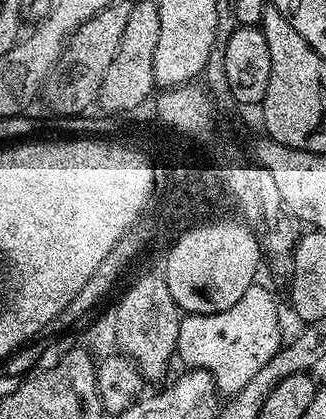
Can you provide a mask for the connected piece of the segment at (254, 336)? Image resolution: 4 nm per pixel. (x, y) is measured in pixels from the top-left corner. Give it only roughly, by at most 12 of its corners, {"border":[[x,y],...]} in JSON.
{"border":[[252,284],[221,314],[184,315],[175,347],[220,393],[285,343],[280,301]]}

